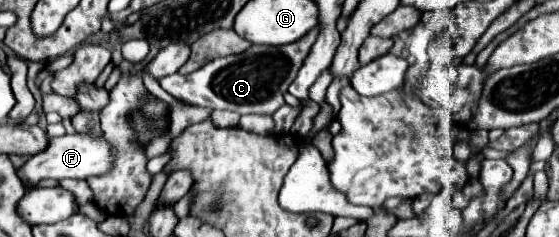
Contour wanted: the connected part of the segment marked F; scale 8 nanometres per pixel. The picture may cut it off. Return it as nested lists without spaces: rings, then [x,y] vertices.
[[[73,133],[73,135],[63,135],[63,137],[51,139],[41,153],[29,157],[17,169],[17,175],[31,189],[43,179],[55,179],[55,181],[59,181],[59,179],[89,179],[91,175],[107,173],[111,169],[111,165],[113,165],[111,145],[103,137]]]

